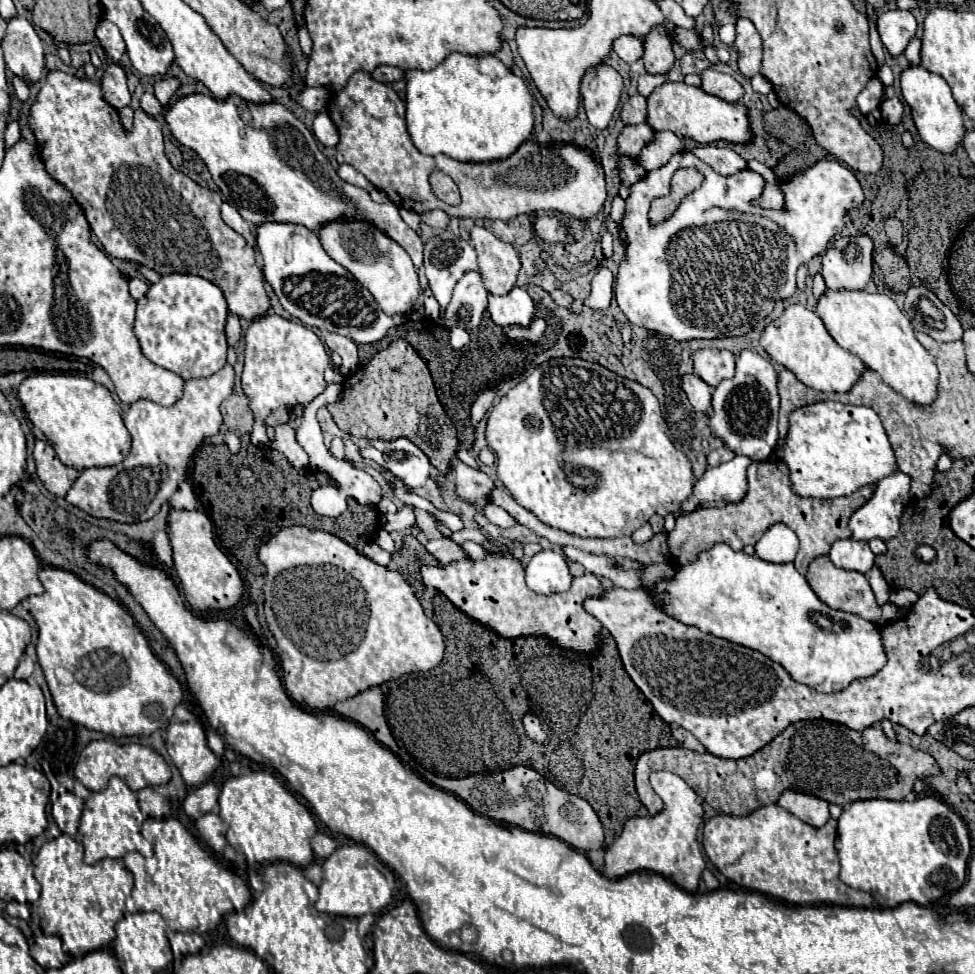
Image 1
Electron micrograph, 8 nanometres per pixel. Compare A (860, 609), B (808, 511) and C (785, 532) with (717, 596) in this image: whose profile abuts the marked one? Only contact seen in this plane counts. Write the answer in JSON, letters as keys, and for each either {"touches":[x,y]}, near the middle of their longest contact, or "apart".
{"A":{"touches":[837,609]},"B":{"touches":[708,550]},"C":{"touches":[772,562]}}

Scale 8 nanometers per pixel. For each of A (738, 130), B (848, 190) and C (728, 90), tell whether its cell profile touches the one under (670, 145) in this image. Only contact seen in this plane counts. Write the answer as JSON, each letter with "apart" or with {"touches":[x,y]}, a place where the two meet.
{"A":{"touches":[671,132]},"B":{"touches":[666,162]},"C":"apart"}

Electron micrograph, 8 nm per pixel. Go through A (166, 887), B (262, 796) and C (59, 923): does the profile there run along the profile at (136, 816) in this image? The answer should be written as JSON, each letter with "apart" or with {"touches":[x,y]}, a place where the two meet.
{"A":{"touches":[146,841]},"B":"apart","C":{"touches":[98,860]}}

